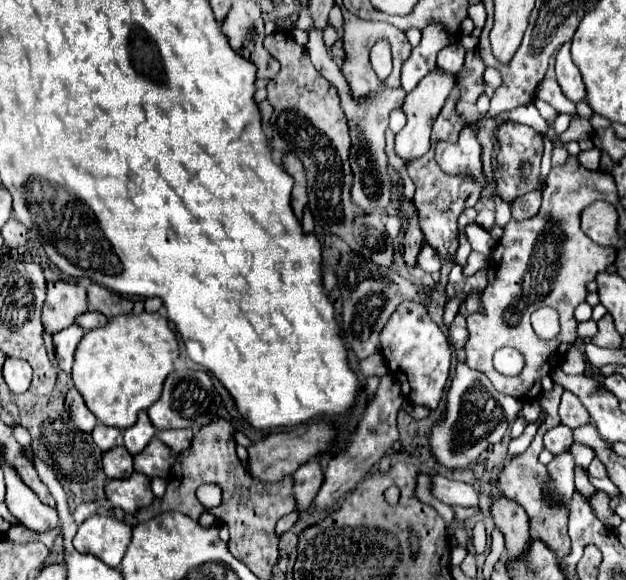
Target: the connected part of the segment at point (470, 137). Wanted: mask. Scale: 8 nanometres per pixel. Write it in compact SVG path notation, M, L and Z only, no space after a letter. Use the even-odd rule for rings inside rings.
M478 119L468 123L460 131L458 143L452 147L448 146L451 143L439 141L435 159L446 175L460 175L460 177L472 179L484 189L488 187L488 181L482 169L482 149L476 139L476 133L478 133Z

